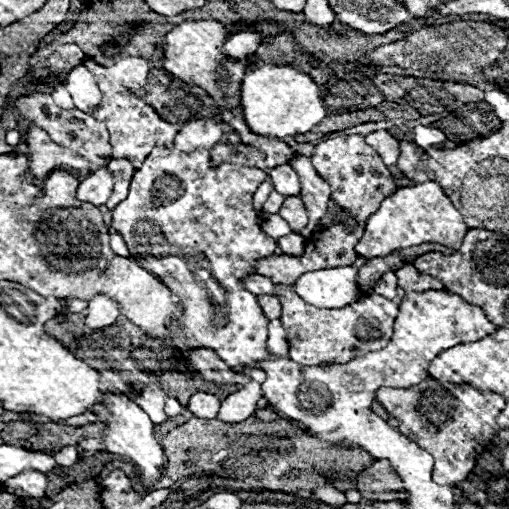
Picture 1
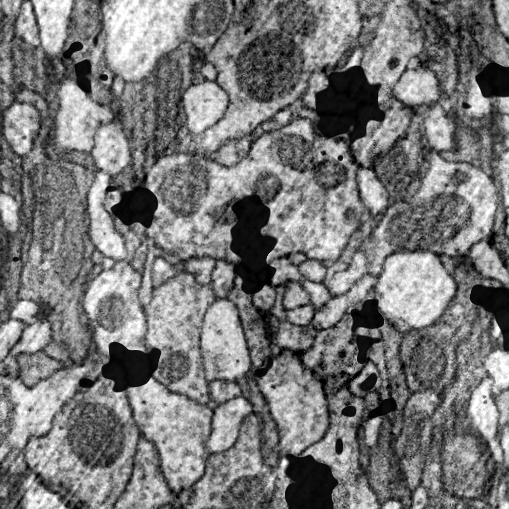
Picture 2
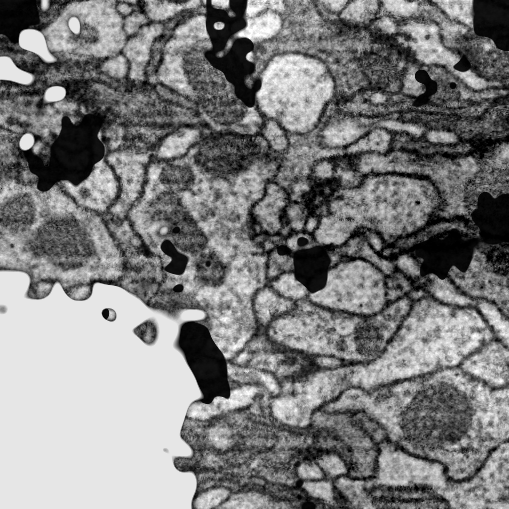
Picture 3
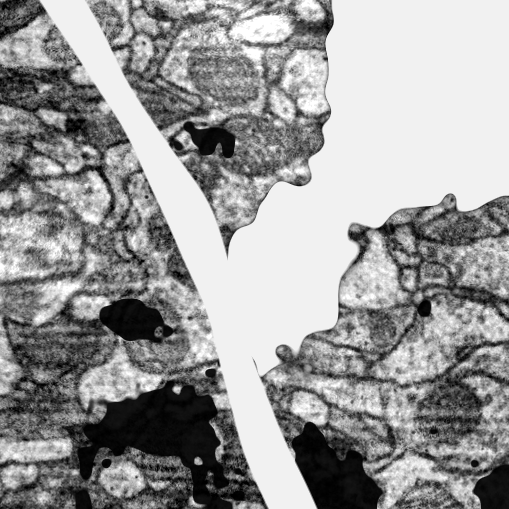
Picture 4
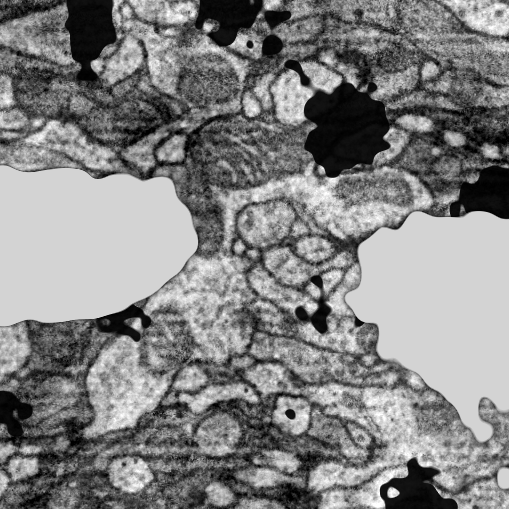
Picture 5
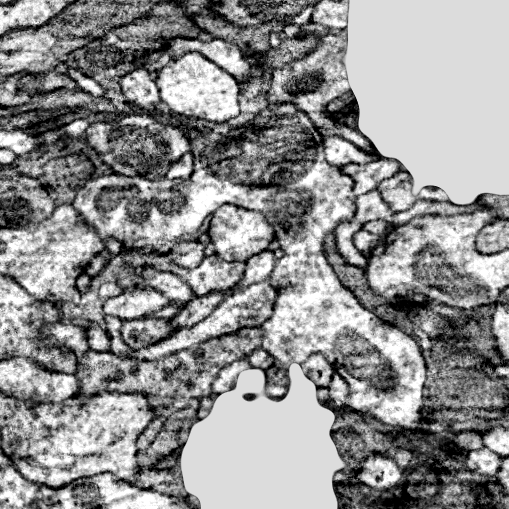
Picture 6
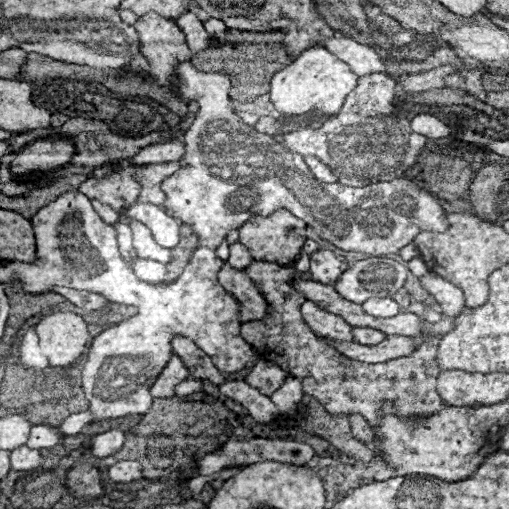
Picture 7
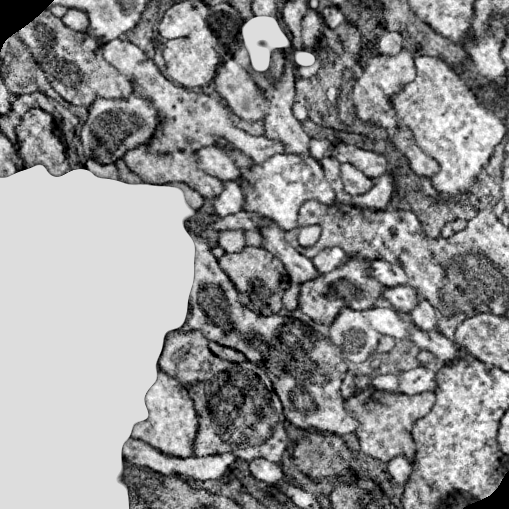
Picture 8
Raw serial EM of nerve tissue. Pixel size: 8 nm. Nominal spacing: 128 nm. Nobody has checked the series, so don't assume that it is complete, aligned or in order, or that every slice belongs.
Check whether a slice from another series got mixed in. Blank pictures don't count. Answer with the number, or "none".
none

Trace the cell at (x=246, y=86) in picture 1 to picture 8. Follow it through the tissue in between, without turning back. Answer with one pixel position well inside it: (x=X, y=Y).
(x=165, y=415)

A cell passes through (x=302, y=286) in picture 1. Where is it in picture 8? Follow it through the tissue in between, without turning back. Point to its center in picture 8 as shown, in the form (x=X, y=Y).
(x=383, y=321)

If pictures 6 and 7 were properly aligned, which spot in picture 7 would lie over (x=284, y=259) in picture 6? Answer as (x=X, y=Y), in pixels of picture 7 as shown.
(x=224, y=259)

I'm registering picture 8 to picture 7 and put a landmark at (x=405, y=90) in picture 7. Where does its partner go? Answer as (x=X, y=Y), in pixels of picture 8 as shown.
(x=221, y=475)

